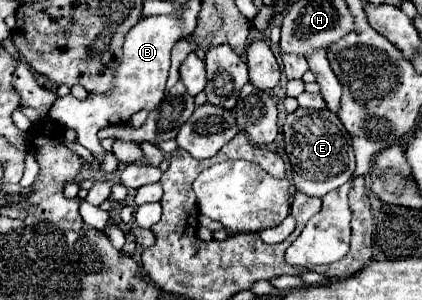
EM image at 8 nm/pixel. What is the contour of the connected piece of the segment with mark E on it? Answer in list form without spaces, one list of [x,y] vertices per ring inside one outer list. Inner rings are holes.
[[[298,108],[284,120],[284,142],[286,154],[292,164],[294,186],[308,196],[326,196],[328,192],[346,184],[356,168],[352,136],[340,124],[340,118],[330,110],[308,110]]]

